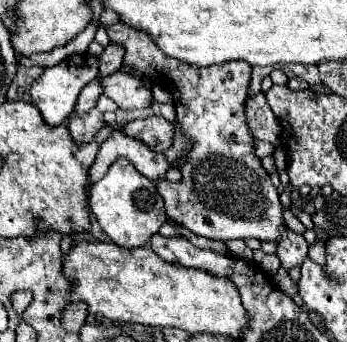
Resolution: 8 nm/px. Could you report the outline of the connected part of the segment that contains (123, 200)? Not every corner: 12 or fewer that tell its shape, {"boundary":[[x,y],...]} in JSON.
{"boundary":[[117,158],[91,184],[91,212],[121,248],[167,222],[153,180]]}

